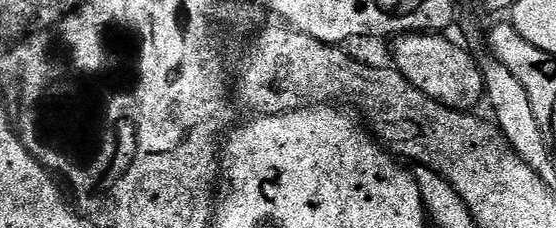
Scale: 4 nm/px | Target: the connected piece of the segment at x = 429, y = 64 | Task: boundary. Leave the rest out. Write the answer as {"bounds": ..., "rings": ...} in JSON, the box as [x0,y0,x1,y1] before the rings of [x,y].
{"bounds":[393,33,485,112],"rings":[[[443,33],[398,36],[393,43],[394,68],[430,99],[436,99],[457,111],[470,112],[485,95],[482,73],[476,63],[476,56],[466,46],[458,47],[447,37]]]}

